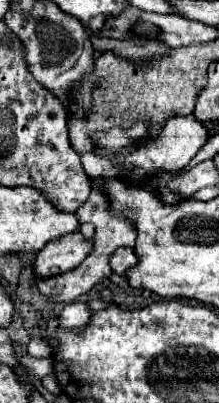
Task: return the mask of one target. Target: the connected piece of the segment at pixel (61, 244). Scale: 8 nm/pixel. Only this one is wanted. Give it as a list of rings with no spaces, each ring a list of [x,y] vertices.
[[[69,233],[69,237],[59,237],[51,241],[33,263],[33,273],[41,279],[65,273],[81,265],[81,261],[89,255],[91,241],[85,241],[81,233]]]

